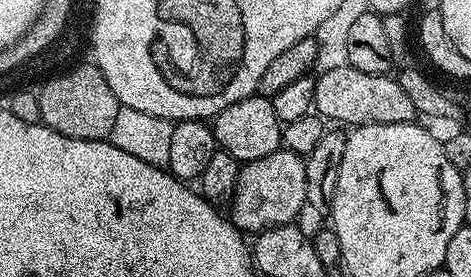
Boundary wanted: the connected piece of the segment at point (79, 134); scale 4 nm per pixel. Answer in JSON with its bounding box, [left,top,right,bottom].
[38,65,121,140]

